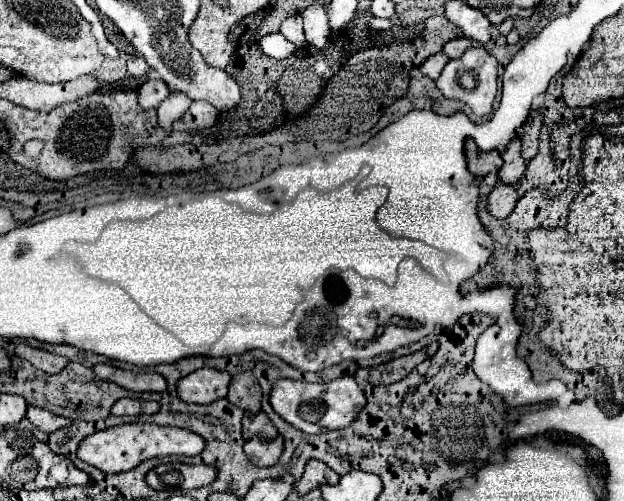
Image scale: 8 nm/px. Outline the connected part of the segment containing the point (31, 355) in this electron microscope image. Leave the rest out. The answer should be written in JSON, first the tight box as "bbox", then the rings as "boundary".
{"bbox":[16,344,68,374],"boundary":[[[26,344],[16,346],[16,356],[28,360],[32,366],[36,366],[38,370],[42,370],[42,372],[46,372],[46,374],[58,374],[58,372],[62,372],[62,370],[66,368],[66,364],[68,364],[68,358],[64,358],[64,356],[50,354],[50,352],[44,352],[44,350],[26,346]]]}

